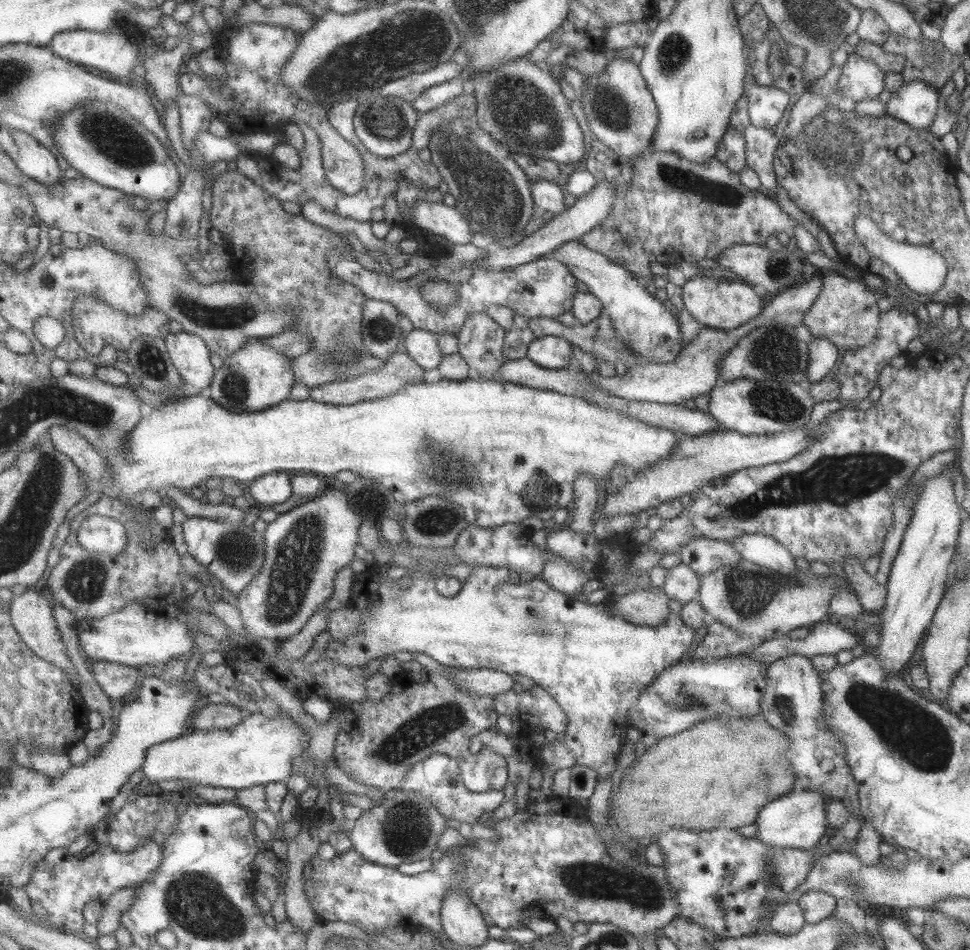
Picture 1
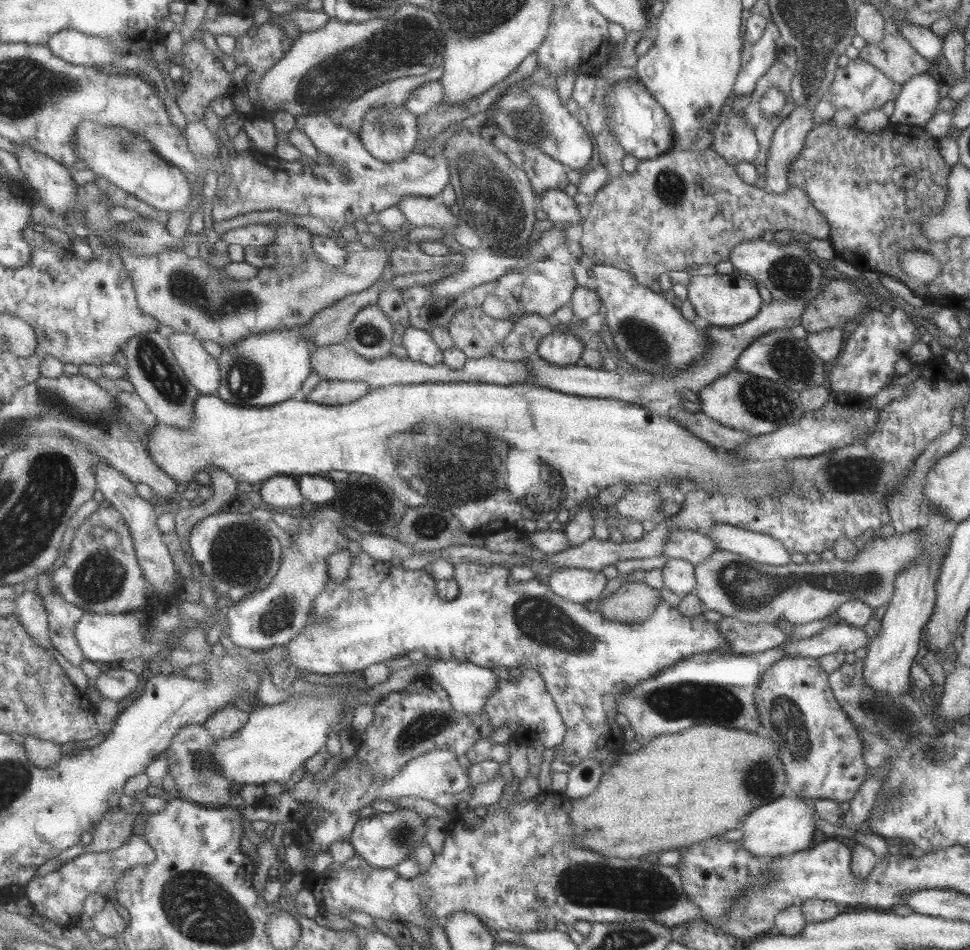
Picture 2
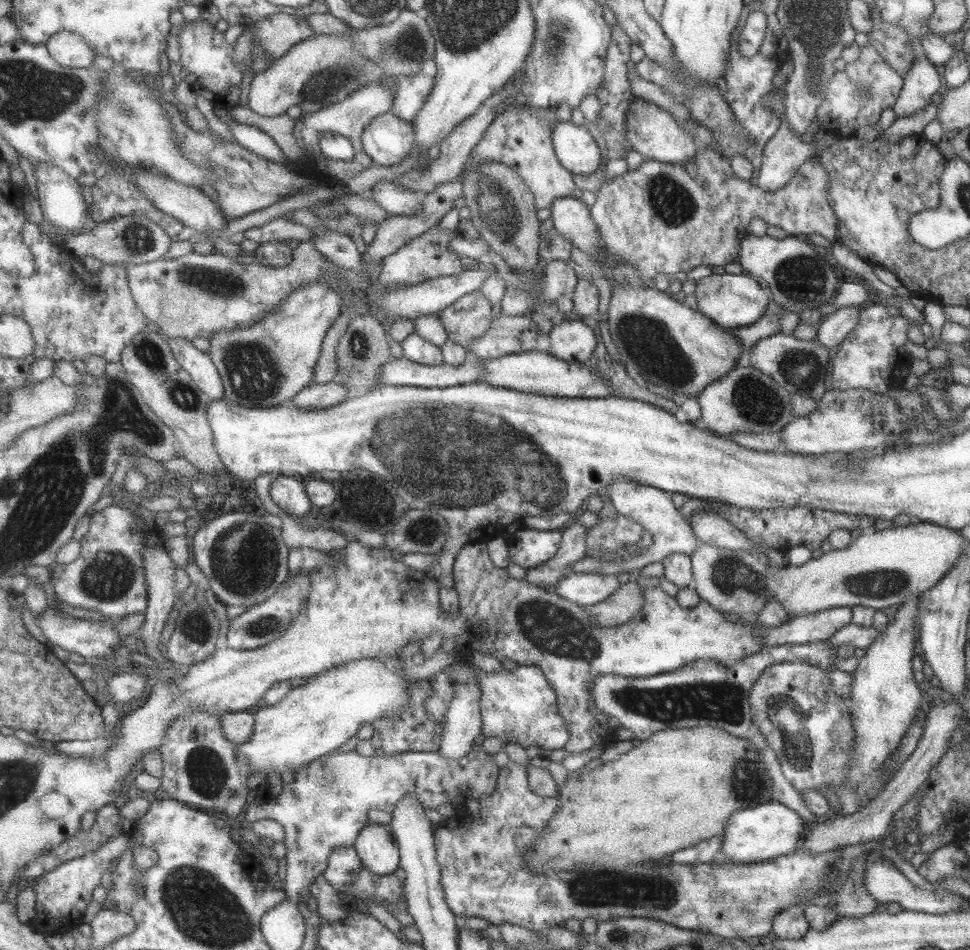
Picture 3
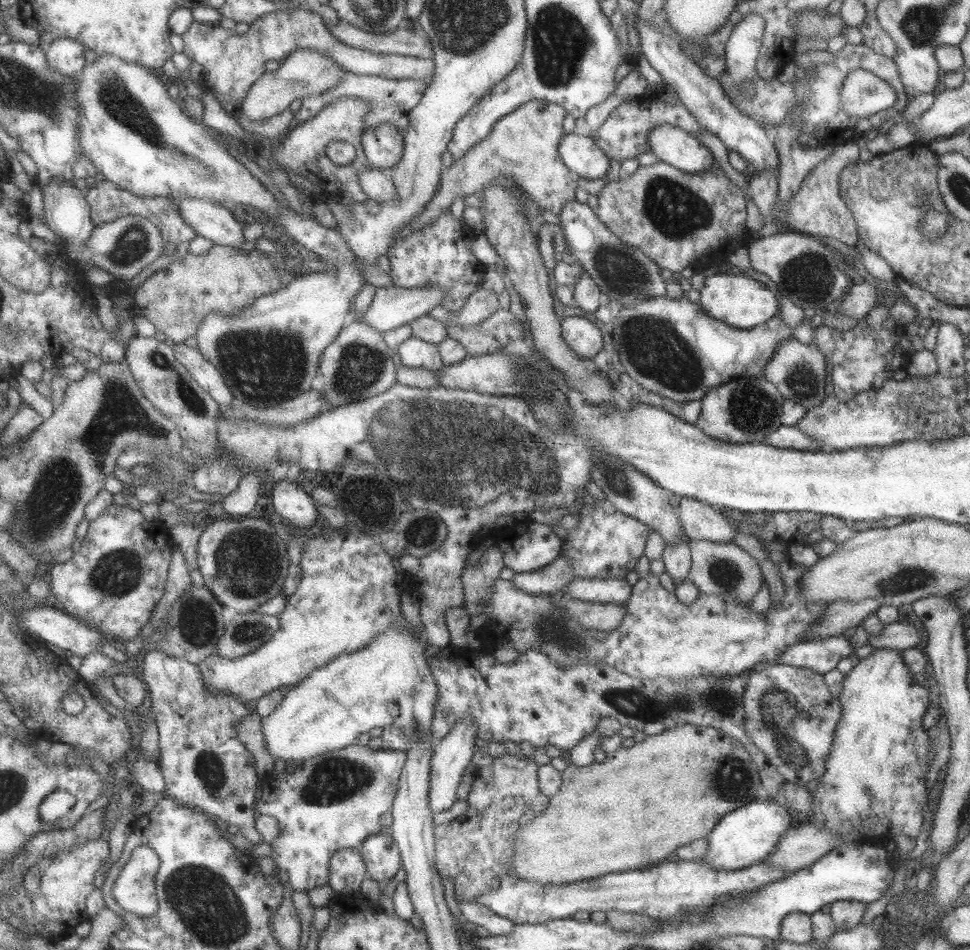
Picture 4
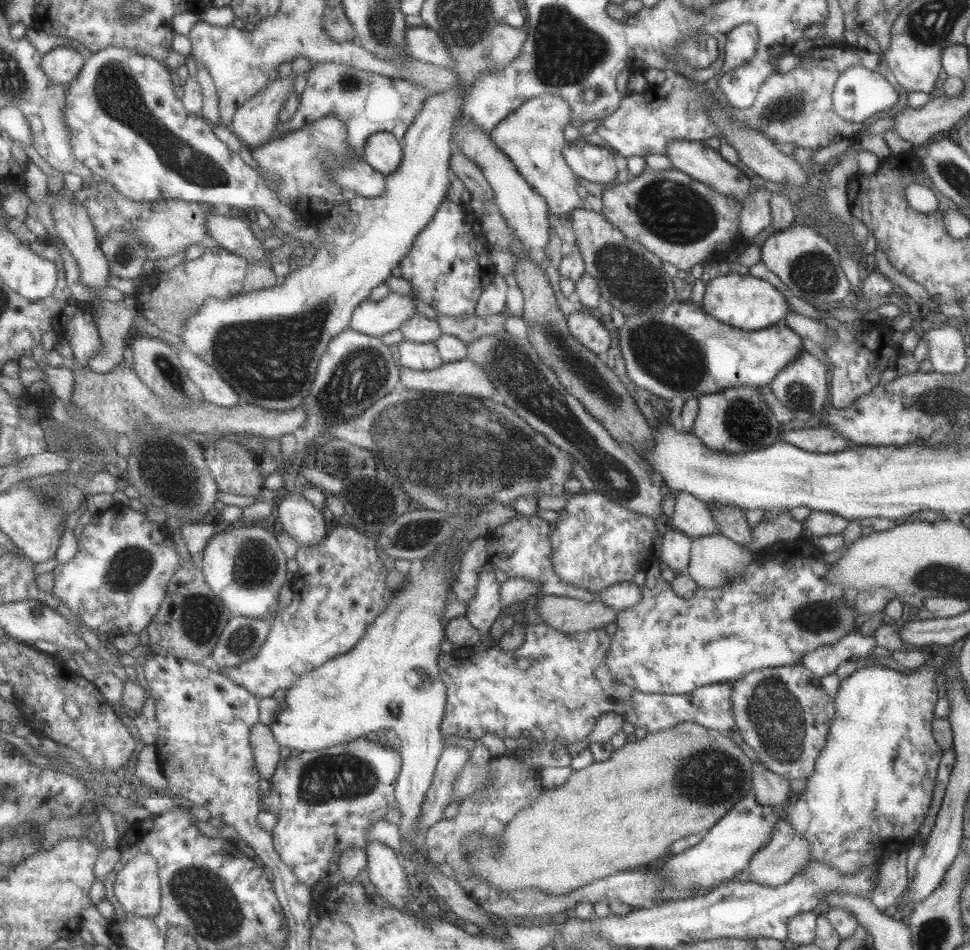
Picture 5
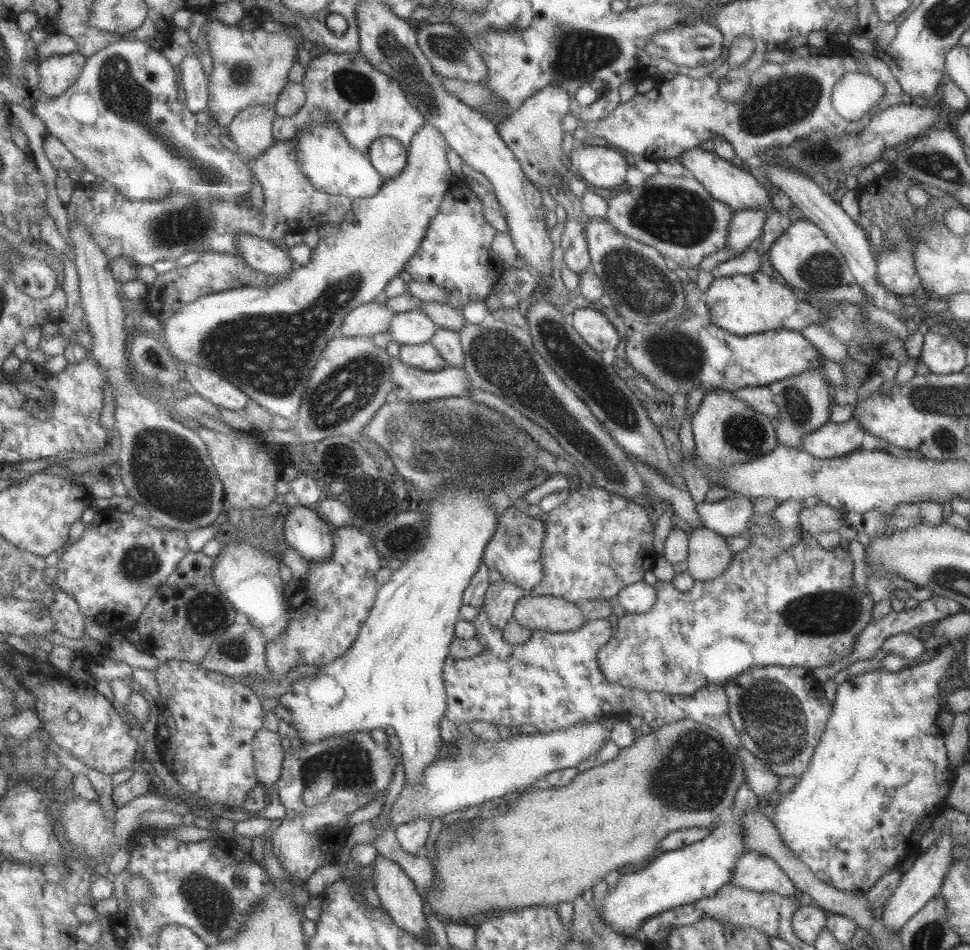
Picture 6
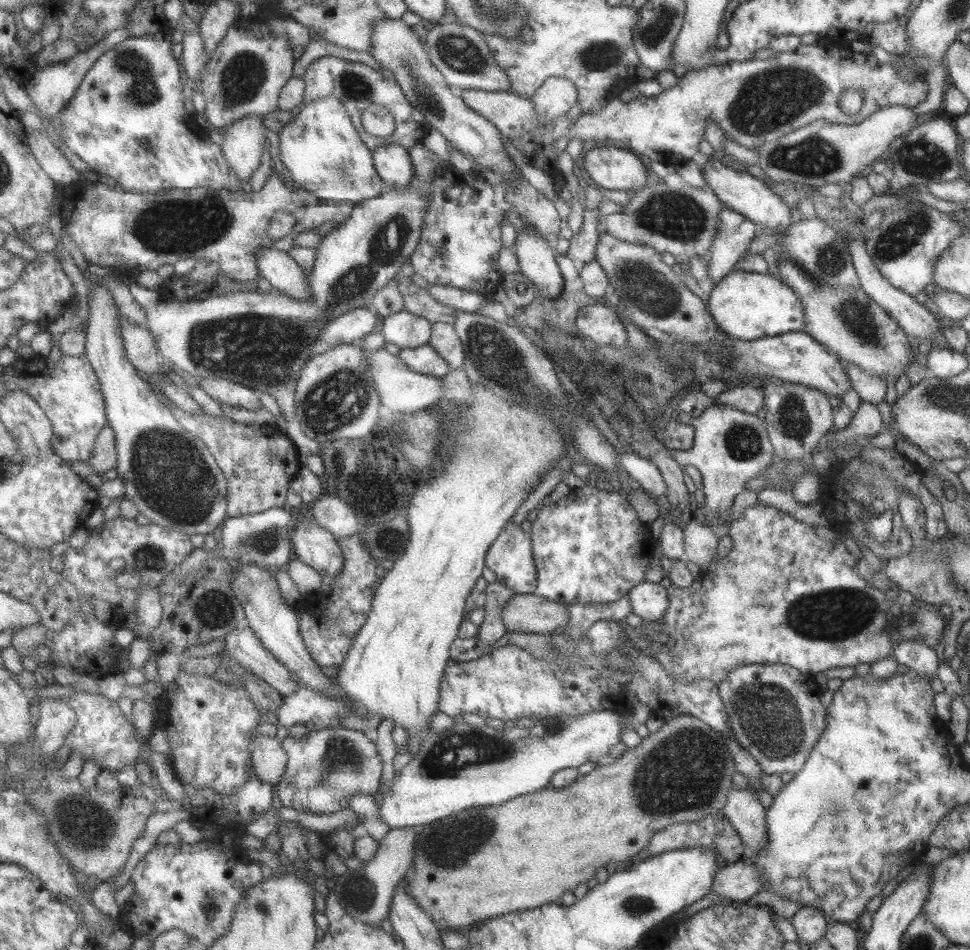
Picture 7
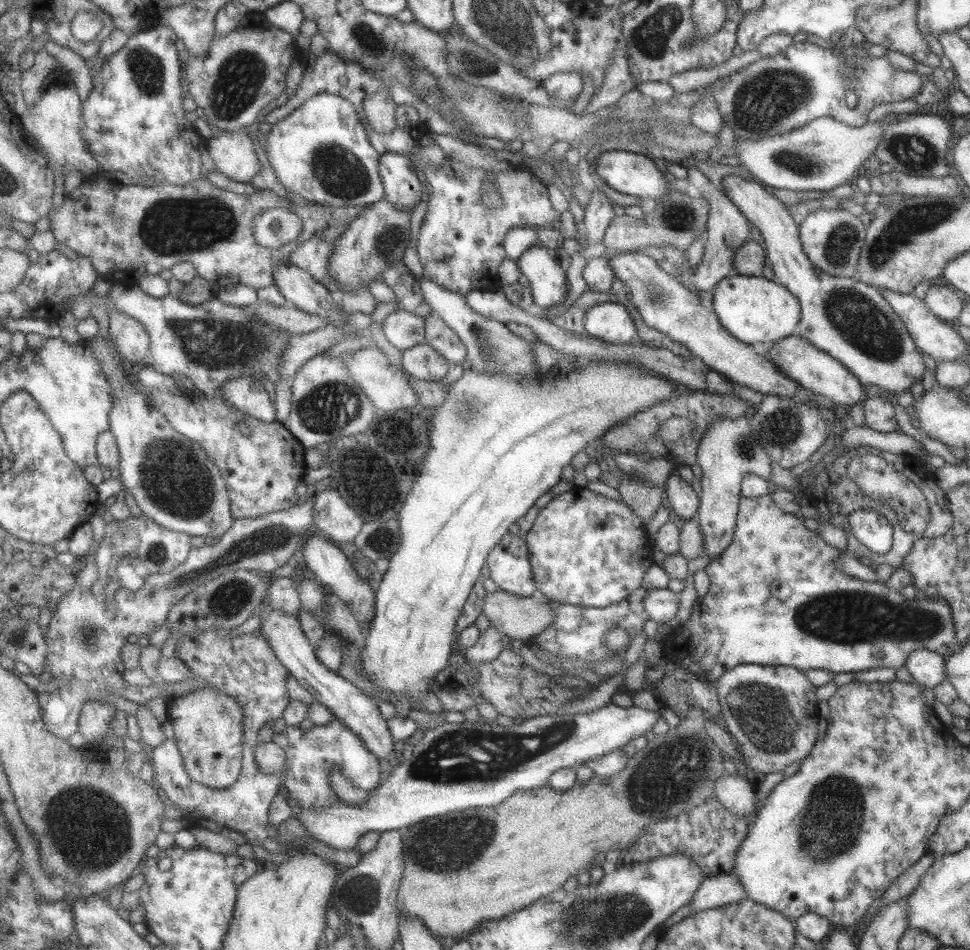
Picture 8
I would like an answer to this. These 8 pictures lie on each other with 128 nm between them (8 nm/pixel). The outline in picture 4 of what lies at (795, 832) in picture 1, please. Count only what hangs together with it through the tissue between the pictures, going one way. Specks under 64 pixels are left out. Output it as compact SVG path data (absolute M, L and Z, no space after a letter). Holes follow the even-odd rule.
M753 799L744 806L727 812L717 821L707 838L707 851L700 858L700 862L711 866L713 870L729 871L759 864L772 854L779 837L789 828L791 828L791 817L780 801Z

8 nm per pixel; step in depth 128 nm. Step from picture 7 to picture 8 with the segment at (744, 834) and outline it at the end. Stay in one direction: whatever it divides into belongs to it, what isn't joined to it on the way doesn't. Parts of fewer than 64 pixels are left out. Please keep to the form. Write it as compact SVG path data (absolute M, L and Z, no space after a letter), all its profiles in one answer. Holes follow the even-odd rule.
M725 774L719 780L715 780L713 791L715 791L715 799L727 811L745 817L747 823L753 824L758 806L755 788L747 779L739 774L732 776Z

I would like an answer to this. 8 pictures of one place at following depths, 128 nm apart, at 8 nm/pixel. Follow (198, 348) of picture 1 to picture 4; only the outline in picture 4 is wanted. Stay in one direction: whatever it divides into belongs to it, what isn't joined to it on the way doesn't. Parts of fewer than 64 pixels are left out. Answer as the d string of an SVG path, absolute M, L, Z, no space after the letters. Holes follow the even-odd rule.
M172 343L172 345L179 362L182 362L192 378L211 394L222 408L234 406L235 396L227 385L224 375L198 347L192 348L184 343Z

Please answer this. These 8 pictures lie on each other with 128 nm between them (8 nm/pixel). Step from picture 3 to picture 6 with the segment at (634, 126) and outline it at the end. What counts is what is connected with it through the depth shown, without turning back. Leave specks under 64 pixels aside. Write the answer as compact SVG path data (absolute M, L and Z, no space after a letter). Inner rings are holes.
M700 146L689 148L685 152L681 152L678 157L679 163L683 168L689 171L689 174L709 193L711 198L715 198L727 204L731 210L749 210L749 208L757 208L763 210L765 215L773 206L773 200L769 199L767 190L759 183L759 179L755 177L755 173L748 169L739 169L732 165L730 161L723 160L715 154L715 152L703 150Z

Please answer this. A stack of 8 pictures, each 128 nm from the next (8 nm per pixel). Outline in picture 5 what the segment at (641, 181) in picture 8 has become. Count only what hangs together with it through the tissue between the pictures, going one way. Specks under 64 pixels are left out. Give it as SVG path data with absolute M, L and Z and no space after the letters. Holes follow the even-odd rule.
M581 137L567 142L563 154L573 172L589 182L611 185L621 165L607 148L590 145Z

